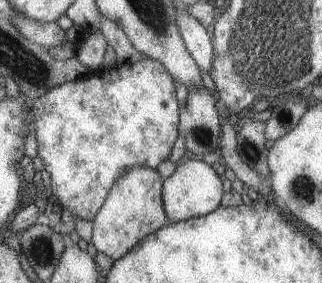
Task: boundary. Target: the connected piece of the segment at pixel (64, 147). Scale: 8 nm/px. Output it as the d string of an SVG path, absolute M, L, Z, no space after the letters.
M151 58L141 59L137 63L124 63L115 65L112 68L105 68L103 70L89 73L83 77L65 81L61 85L55 85L53 89L45 90L45 93L31 101L33 109L33 127L35 129L35 141L37 142L36 155L43 161L43 169L49 173L49 187L51 193L57 197L57 203L63 209L69 211L71 217L77 217L77 219L85 219L85 221L91 221L103 201L107 191L111 189L111 185L114 181L117 181L119 177L123 177L127 173L127 169L135 167L135 165L143 165L143 167L149 167L149 169L155 169L161 161L167 159L171 147L173 147L173 141L175 141L175 135L177 135L177 117L179 117L179 107L177 107L177 101L175 101L175 85L173 85L173 79L171 79L170 73L167 73L166 67L163 67L162 63Z

